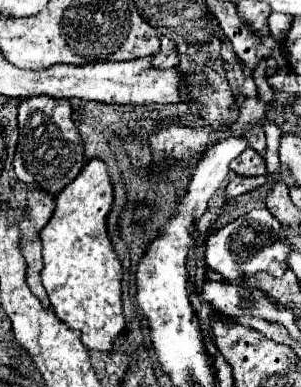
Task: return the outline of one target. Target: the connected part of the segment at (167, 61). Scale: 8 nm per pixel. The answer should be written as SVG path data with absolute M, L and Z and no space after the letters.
M161 36L161 50L157 52L157 56L153 54L151 56L151 64L159 70L167 70L167 68L173 68L177 64L177 48L175 44L171 44L165 36Z

